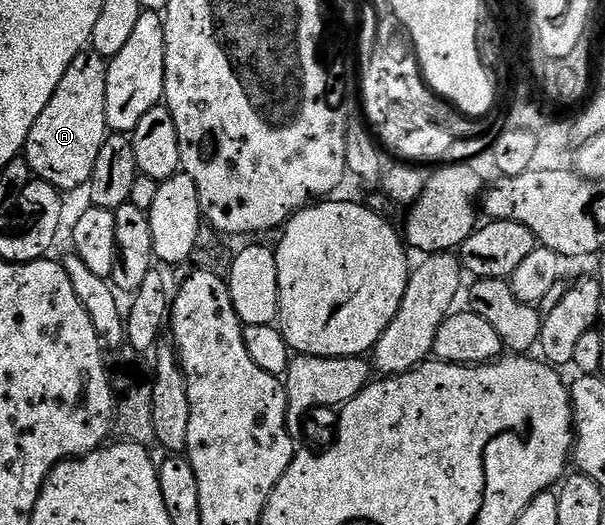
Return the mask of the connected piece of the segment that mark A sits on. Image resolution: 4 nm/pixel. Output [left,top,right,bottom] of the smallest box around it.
[23,50,110,194]

